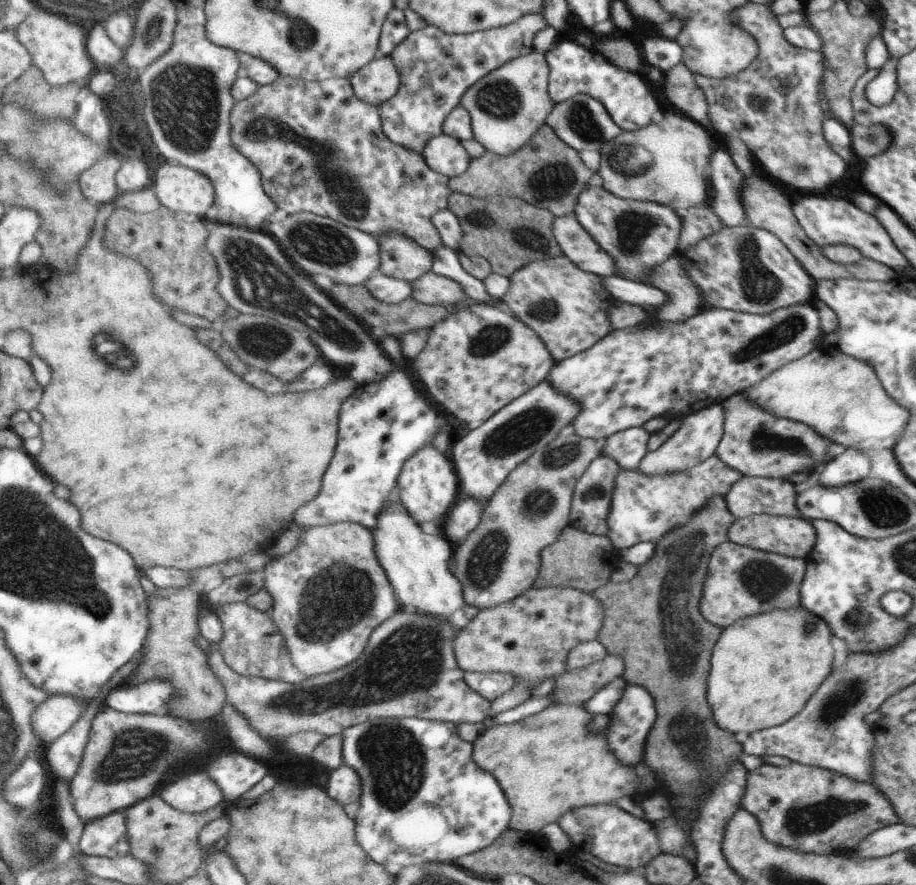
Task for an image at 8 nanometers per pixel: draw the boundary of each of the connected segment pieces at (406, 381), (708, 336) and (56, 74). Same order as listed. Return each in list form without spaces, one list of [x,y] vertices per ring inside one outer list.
[[[392,371],[388,378],[376,384],[364,384],[364,388],[344,404],[342,430],[346,434],[342,434],[340,444],[344,444],[344,448],[358,446],[358,450],[338,448],[322,496],[298,512],[298,524],[304,524],[306,529],[350,521],[374,528],[378,510],[390,500],[390,492],[396,490],[402,464],[418,446],[432,445],[439,428],[436,412],[416,392],[410,378],[402,371]]]
[[[810,303],[782,307],[765,315],[706,308],[684,322],[654,321],[615,330],[588,351],[556,362],[545,381],[558,393],[581,405],[577,419],[571,422],[574,432],[582,438],[604,442],[617,432],[642,428],[650,419],[680,420],[702,407],[726,401],[746,387],[761,382],[777,368],[816,350],[822,334],[818,312]]]
[[[40,8],[34,15],[30,15],[16,28],[17,35],[21,41],[29,48],[33,56],[35,66],[44,71],[45,77],[51,85],[64,86],[70,82],[86,82],[92,78],[94,72],[94,60],[86,48],[89,40],[82,26],[76,22],[66,20],[60,14],[54,14],[46,8]]]

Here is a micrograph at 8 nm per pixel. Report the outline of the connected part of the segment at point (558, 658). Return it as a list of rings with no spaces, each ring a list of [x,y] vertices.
[[[532,586],[523,595],[518,595],[516,599],[509,600],[508,603],[479,611],[472,622],[458,632],[453,640],[453,648],[463,674],[473,672],[513,675],[516,680],[515,685],[508,692],[491,702],[492,714],[500,714],[516,708],[525,700],[532,698],[533,691],[546,679],[558,678],[568,670],[567,659],[573,648],[576,648],[579,644],[597,639],[601,628],[604,626],[606,609],[606,606],[600,600],[600,596],[596,593],[575,588]]]

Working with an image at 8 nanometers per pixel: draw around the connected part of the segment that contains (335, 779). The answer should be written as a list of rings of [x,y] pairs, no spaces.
[[[342,765],[332,772],[329,780],[329,793],[344,806],[354,804],[361,798],[361,777],[350,765]]]

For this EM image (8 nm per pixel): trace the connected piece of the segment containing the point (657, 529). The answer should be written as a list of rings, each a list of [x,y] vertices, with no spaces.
[[[717,454],[684,472],[663,475],[649,475],[638,468],[619,466],[607,517],[608,536],[619,550],[643,542],[657,544],[670,531],[684,527],[696,512],[710,504],[712,497],[725,498],[741,477],[737,469],[730,468]]]

